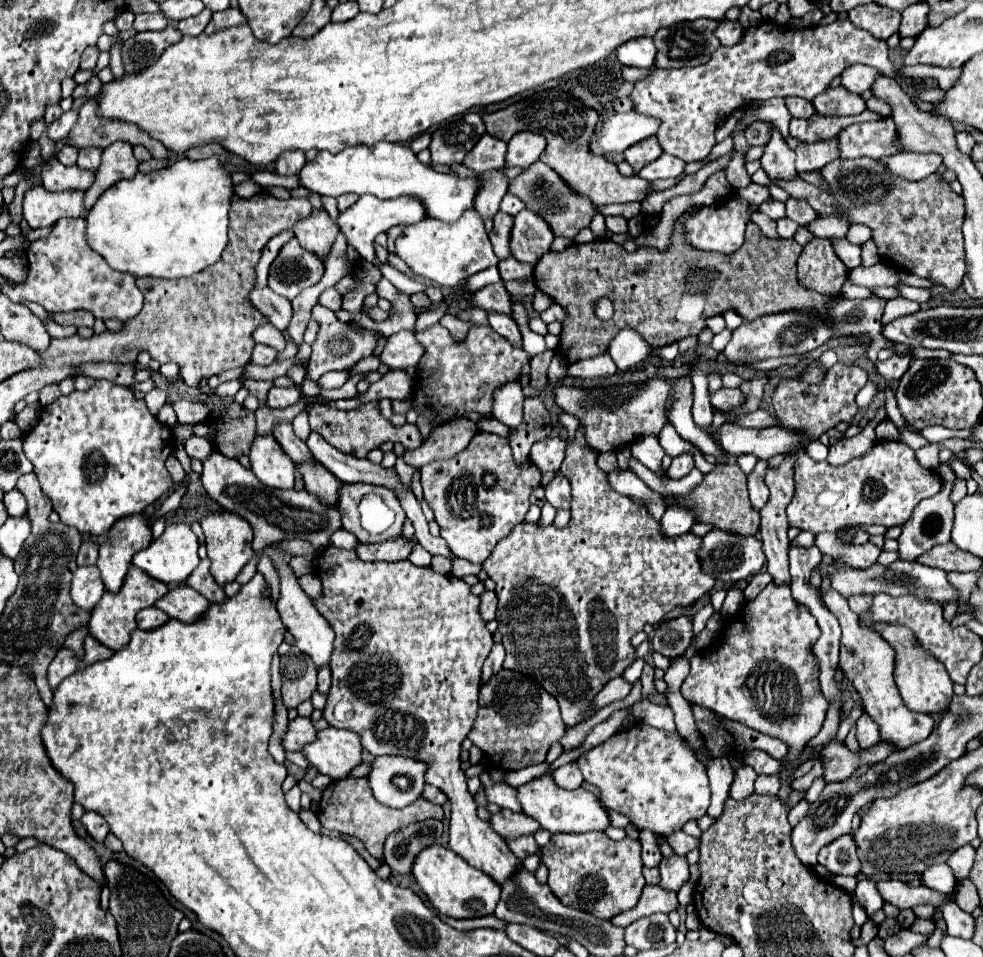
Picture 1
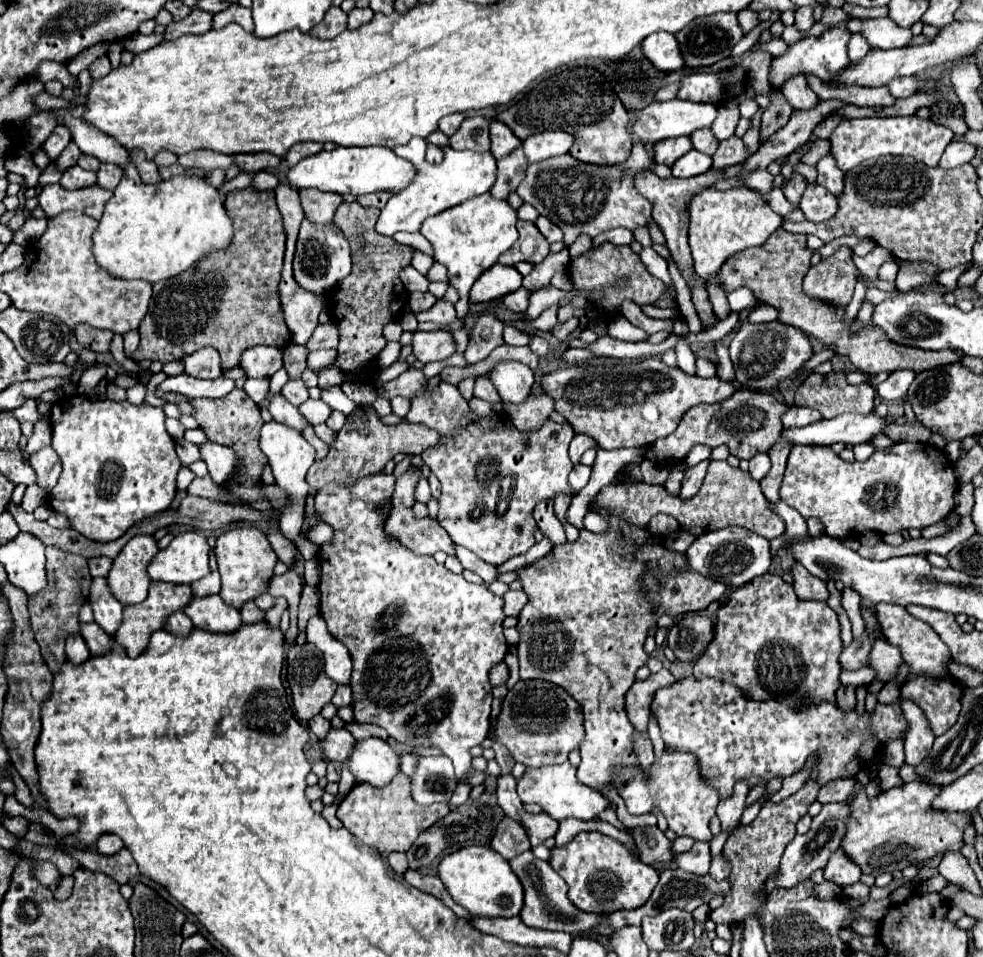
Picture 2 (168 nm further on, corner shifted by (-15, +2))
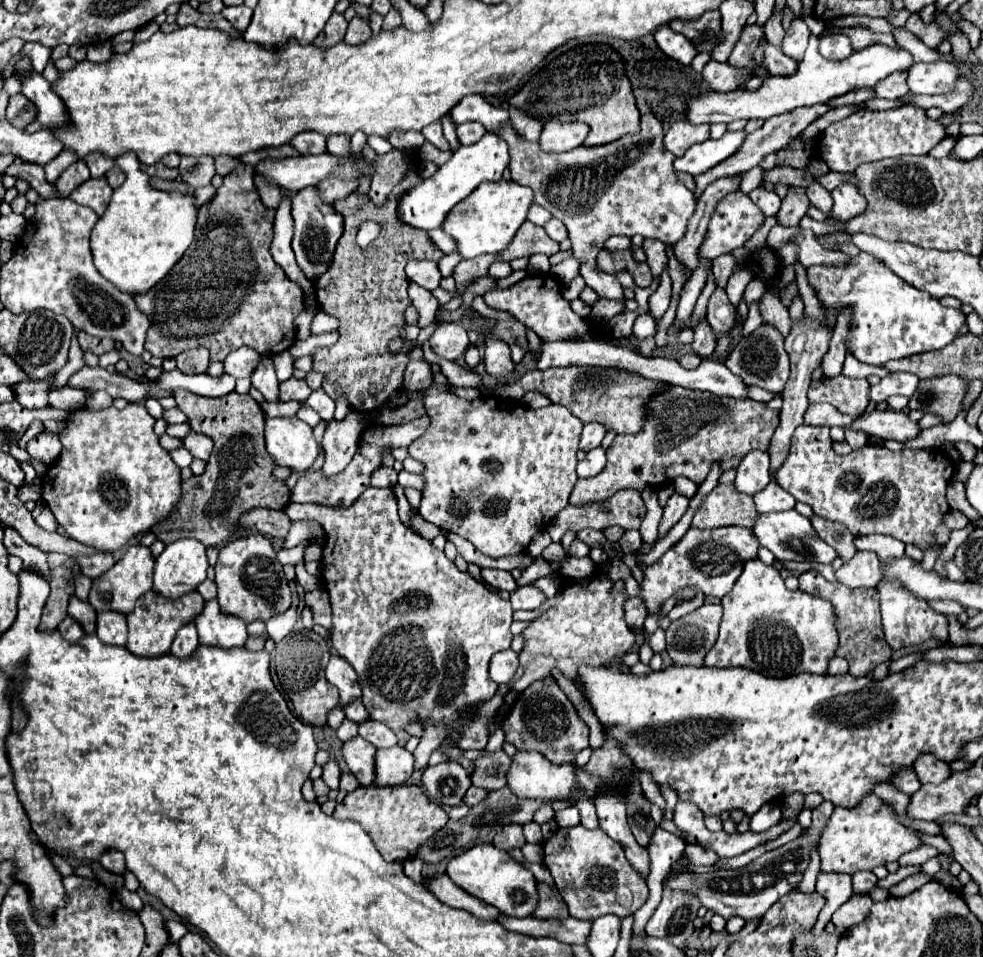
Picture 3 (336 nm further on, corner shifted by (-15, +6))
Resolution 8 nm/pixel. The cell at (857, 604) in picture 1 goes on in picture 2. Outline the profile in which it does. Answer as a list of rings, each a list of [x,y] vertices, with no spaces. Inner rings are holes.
[[[880,602],[880,604],[876,604],[876,610],[878,610],[878,620],[882,624],[886,640],[900,648],[902,660],[910,666],[912,674],[920,674],[920,672],[934,674],[934,676],[948,674],[946,672],[946,662],[950,662],[952,656],[950,656],[948,646],[944,646],[940,636],[932,630],[932,626],[928,626],[926,622],[922,622],[918,618],[912,618],[912,614],[908,614],[906,608],[896,606],[896,604]]]

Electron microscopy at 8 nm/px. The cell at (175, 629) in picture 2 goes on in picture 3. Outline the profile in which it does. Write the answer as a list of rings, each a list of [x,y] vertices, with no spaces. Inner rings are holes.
[[[186,622],[178,632],[176,632],[176,638],[172,642],[172,652],[174,656],[180,656],[180,658],[186,658],[190,656],[198,646],[198,632],[196,632],[196,626],[194,622]]]

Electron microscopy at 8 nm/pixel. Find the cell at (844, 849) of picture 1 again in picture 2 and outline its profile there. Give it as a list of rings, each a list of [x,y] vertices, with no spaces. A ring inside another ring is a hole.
[[[836,850],[824,868],[824,878],[840,888],[856,884],[860,876],[862,876],[860,868],[854,862],[850,862],[850,858],[842,850]]]

